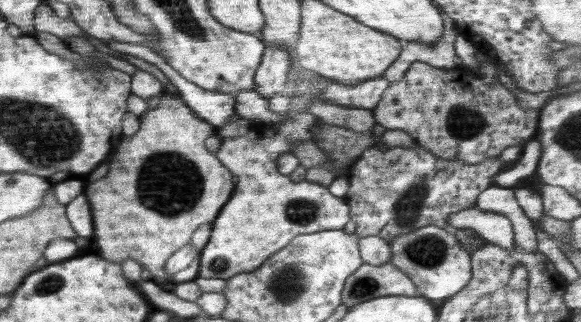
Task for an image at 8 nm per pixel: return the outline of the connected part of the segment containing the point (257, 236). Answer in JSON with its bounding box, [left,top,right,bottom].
[197,106,350,279]

